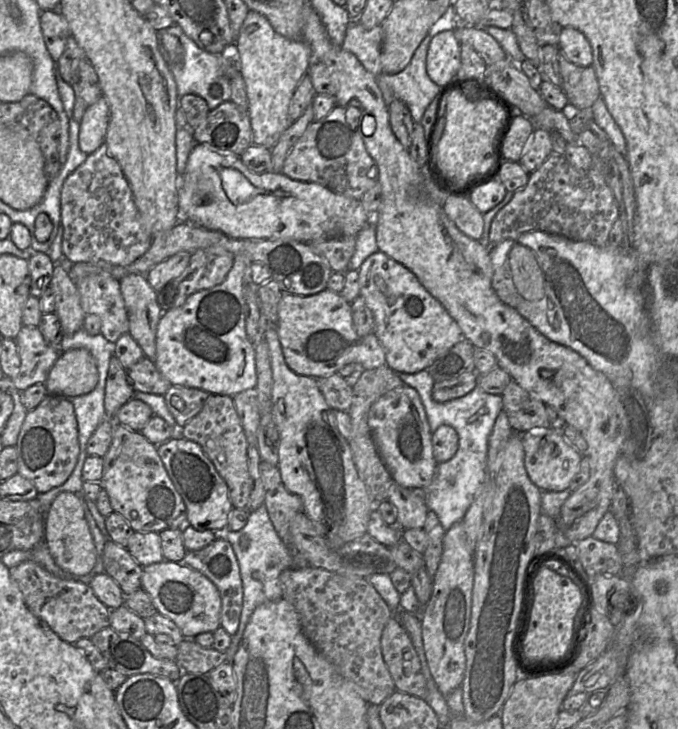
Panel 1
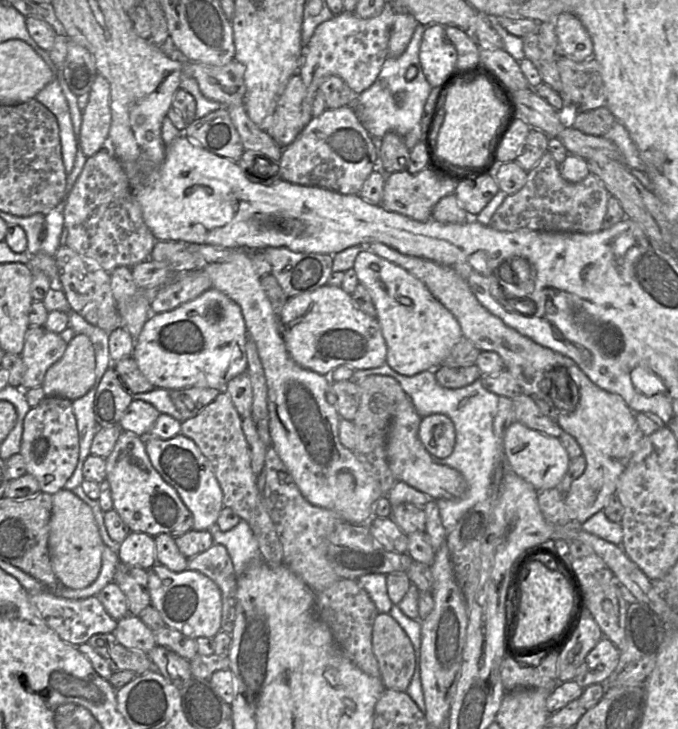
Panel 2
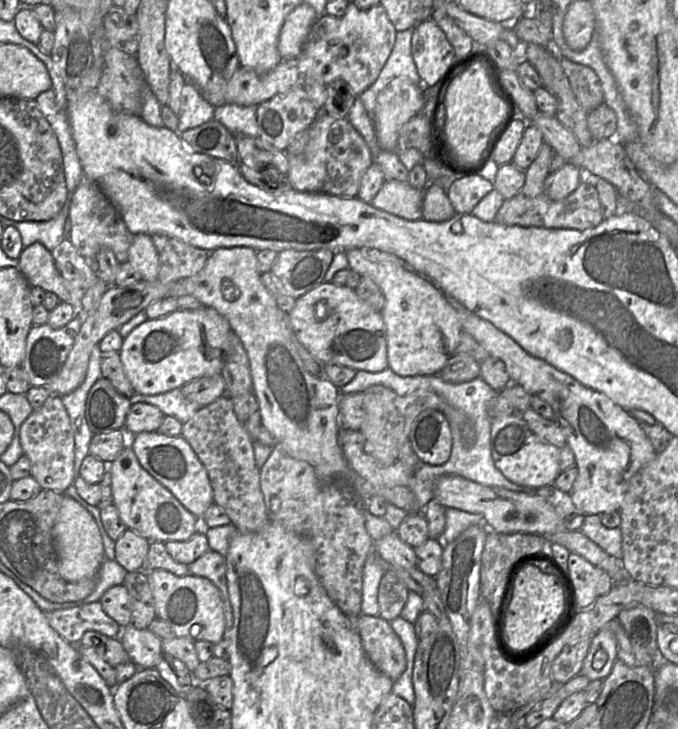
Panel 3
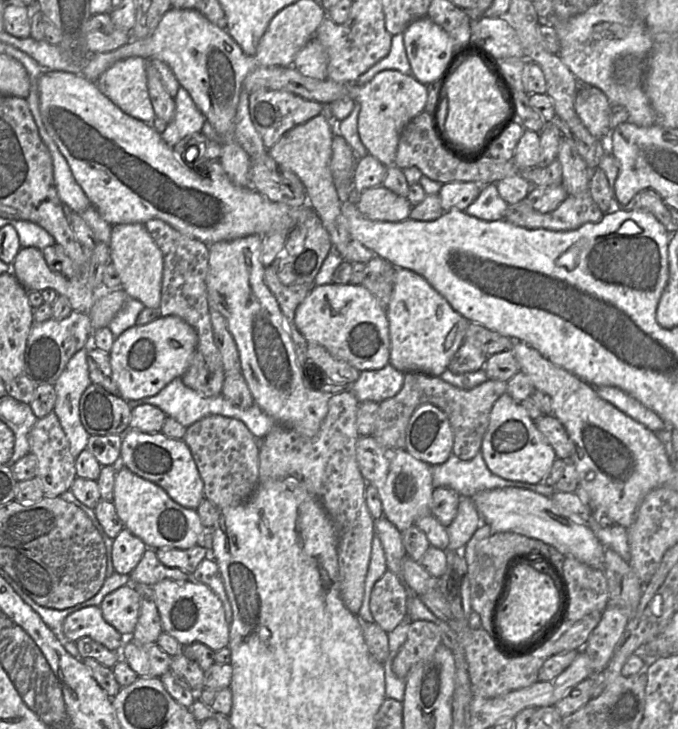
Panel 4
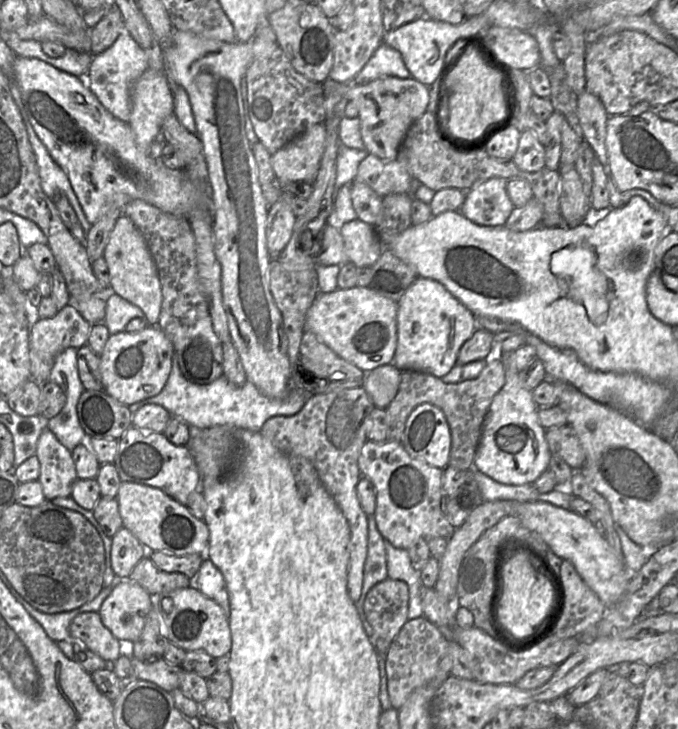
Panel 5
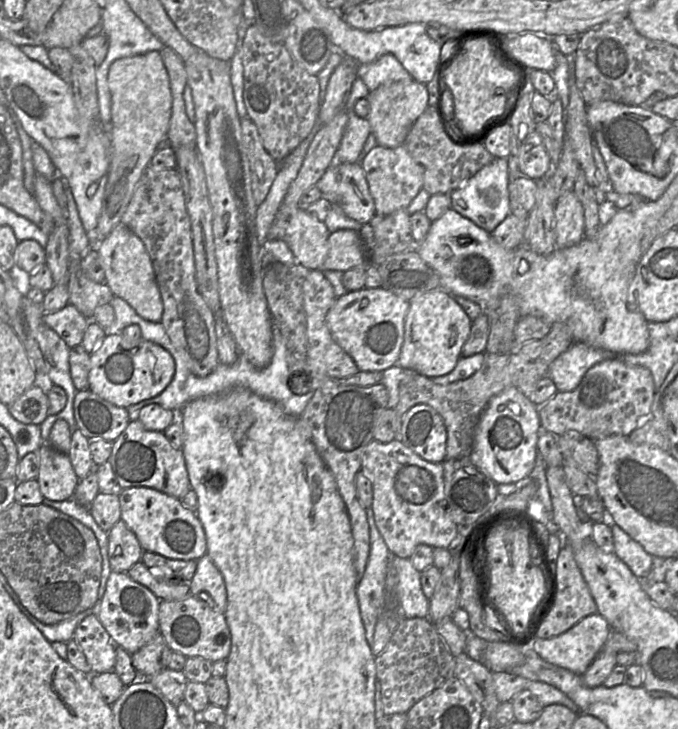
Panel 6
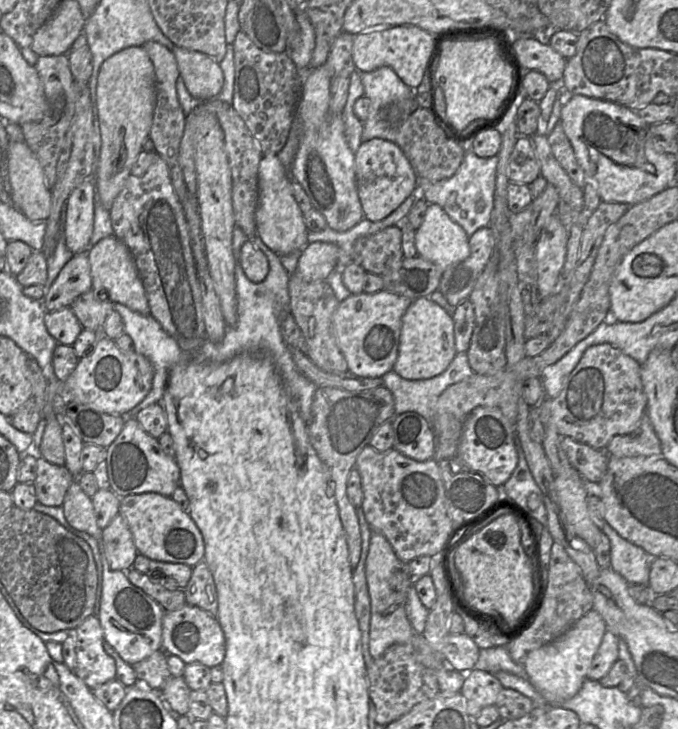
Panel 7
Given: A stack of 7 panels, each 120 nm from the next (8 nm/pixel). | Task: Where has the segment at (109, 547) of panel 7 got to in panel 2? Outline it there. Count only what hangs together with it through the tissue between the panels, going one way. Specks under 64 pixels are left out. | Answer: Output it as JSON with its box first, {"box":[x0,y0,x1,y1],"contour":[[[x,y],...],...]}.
{"box":[119,532,157,569],"contour":[[[130,532],[119,545],[121,562],[149,569],[157,563],[155,538],[142,532]]]}

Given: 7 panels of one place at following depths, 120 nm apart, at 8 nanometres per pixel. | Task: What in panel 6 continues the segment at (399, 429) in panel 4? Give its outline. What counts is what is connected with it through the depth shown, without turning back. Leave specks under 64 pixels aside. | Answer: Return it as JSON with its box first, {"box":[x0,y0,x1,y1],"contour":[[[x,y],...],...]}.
{"box":[394,350,548,460],"contour":[[[515,350],[506,354],[485,354],[484,362],[478,371],[465,380],[448,385],[438,385],[431,378],[414,371],[405,371],[394,410],[402,419],[415,405],[432,407],[443,419],[447,431],[445,460],[468,460],[476,426],[480,423],[489,401],[511,386],[529,398],[536,383],[547,375],[548,369],[539,361],[523,359]]]}

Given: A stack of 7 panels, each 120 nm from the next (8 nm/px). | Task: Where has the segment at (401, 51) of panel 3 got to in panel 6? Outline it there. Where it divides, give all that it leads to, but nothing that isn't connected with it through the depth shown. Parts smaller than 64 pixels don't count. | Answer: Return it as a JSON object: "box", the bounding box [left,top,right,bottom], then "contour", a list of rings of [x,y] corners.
{"box":[357,54,413,91],"contour":[[[384,54],[371,63],[357,65],[357,76],[362,79],[369,91],[385,83],[413,80],[392,54]]]}

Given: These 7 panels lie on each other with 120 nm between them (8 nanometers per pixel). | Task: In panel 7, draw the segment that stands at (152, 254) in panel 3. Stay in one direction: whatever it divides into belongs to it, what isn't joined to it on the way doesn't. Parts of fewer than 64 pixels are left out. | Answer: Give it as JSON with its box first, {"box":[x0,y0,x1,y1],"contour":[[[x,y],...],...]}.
{"box":[88,235,150,315],"contour":[[[115,235],[103,238],[88,248],[91,267],[92,291],[100,300],[121,303],[143,315],[150,314],[146,292],[128,247]]]}

